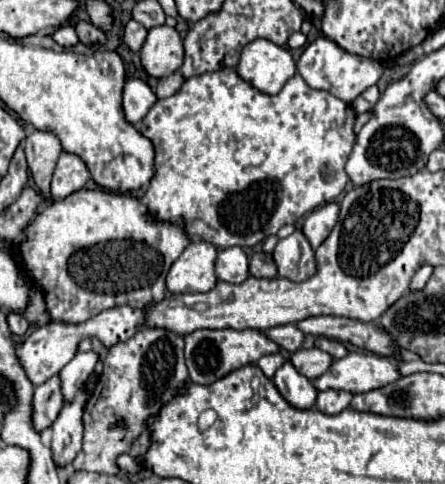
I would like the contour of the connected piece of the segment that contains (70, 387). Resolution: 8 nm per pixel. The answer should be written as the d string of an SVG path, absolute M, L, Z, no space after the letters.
M94 351L76 353L74 359L70 363L66 363L66 367L62 367L58 377L62 383L64 403L70 403L74 399L74 395L84 387L88 375L94 371L96 361L98 361L98 355Z

